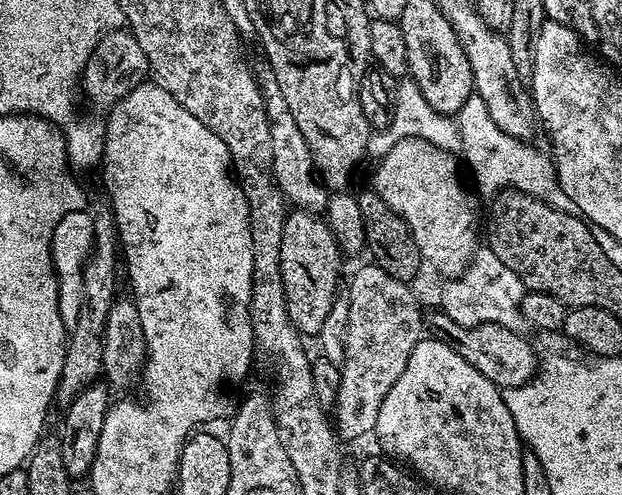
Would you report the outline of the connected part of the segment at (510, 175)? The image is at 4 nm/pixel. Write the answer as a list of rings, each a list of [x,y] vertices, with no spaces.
[[[474,93],[466,97],[466,105],[462,105],[454,122],[460,128],[463,162],[467,170],[468,167],[472,170],[472,179],[478,190],[485,191],[488,197],[508,188],[522,190],[568,214],[580,215],[578,204],[566,194],[566,189],[562,189],[555,162],[547,154],[544,156],[538,148],[531,147],[531,142],[510,137],[510,133],[502,133],[502,129],[494,125],[494,117],[490,117],[490,109],[486,109],[486,101],[482,101],[480,95]]]

